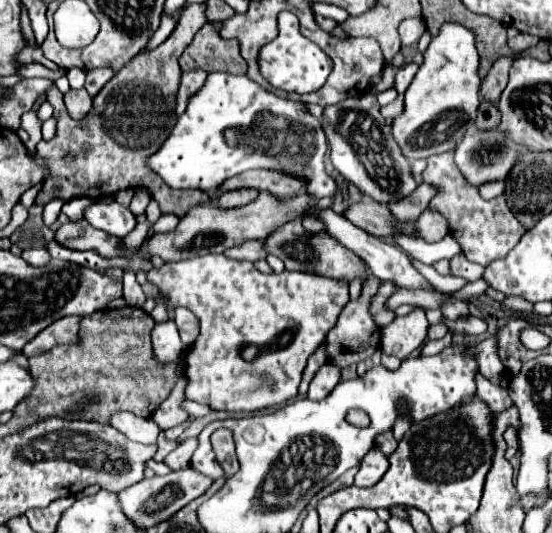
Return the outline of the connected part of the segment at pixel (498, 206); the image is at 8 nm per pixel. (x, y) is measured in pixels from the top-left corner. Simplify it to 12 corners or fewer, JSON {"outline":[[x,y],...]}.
{"outline":[[452,154],[428,158],[430,206],[470,262],[504,258],[526,230],[504,196],[484,200]]}

